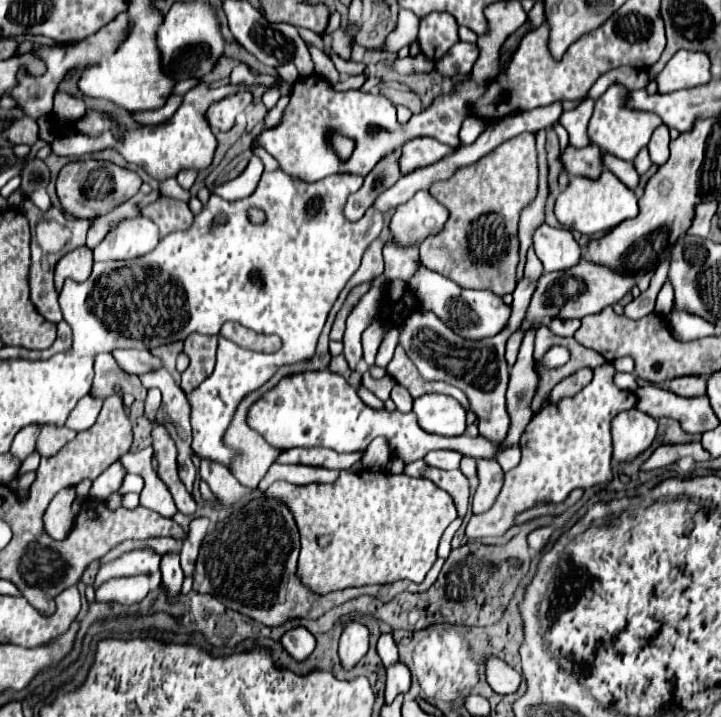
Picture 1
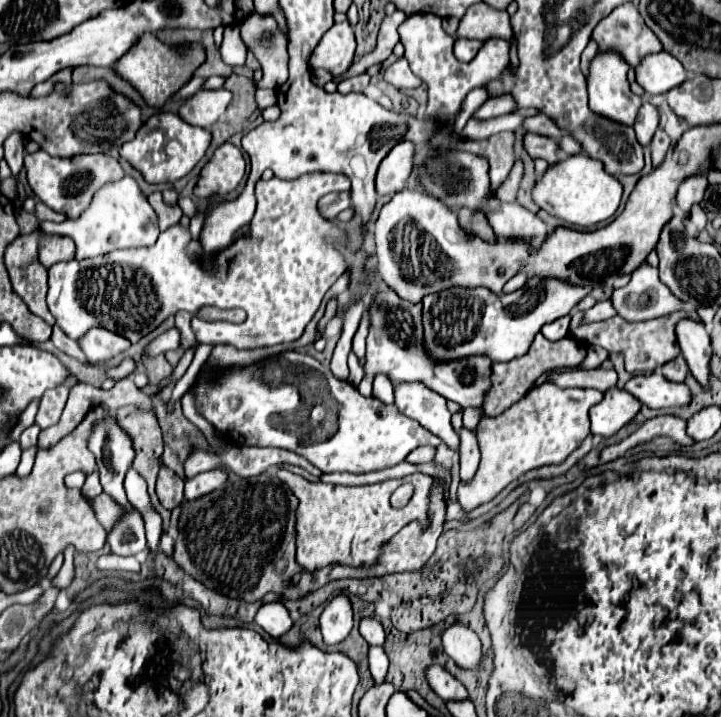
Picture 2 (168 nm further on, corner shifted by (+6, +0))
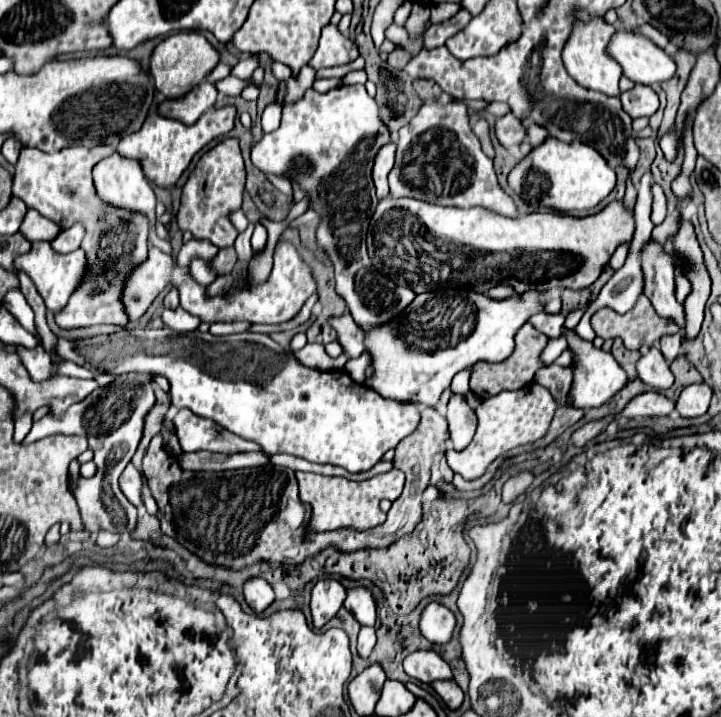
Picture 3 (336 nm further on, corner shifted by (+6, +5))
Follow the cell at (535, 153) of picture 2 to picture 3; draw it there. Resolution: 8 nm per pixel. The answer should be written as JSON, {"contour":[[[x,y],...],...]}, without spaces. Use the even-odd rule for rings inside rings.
{"contour":[[[504,114],[504,116],[496,118],[494,134],[504,148],[510,148],[510,146],[518,146],[524,140],[526,130],[524,130],[524,124],[516,116]]]}

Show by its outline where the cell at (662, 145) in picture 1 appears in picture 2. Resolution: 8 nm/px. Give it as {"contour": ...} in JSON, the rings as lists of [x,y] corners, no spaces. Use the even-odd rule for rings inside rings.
{"contour":[[[642,103],[638,119],[634,123],[634,131],[636,131],[636,137],[642,147],[650,145],[656,129],[658,129],[658,119],[660,119],[660,115],[658,115],[656,107],[652,107],[650,103]]]}

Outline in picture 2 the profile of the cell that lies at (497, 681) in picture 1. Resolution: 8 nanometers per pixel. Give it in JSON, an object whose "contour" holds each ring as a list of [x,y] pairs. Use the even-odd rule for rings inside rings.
{"contour":[[[452,625],[442,635],[444,651],[462,667],[470,671],[482,669],[482,643],[478,635],[464,627],[464,625]]]}

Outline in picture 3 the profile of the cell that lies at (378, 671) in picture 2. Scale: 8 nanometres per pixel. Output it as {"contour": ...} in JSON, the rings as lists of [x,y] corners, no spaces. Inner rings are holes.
{"contour":[[[362,626],[360,632],[358,632],[358,646],[356,646],[358,654],[362,658],[368,658],[370,652],[372,652],[372,648],[374,648],[374,644],[376,644],[376,632],[374,632],[374,628]]]}

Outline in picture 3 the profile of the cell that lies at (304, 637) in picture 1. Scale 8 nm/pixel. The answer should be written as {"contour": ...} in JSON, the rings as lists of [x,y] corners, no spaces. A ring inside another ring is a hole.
{"contour":[[[256,576],[256,578],[248,578],[244,582],[244,598],[250,608],[254,608],[256,612],[262,612],[266,606],[272,604],[274,592],[264,578]]]}

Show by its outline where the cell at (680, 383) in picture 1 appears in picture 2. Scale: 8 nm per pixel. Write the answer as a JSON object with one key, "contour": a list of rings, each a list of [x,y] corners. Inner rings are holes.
{"contour":[[[678,357],[678,359],[674,359],[662,367],[662,375],[672,383],[684,383],[686,375],[688,375],[688,365],[682,357]]]}

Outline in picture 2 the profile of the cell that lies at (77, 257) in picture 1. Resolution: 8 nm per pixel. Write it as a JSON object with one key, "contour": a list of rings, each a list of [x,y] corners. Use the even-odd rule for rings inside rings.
{"contour":[[[46,235],[40,241],[40,263],[48,269],[48,265],[60,263],[60,261],[72,261],[76,259],[74,251],[76,251],[76,245],[70,237]]]}

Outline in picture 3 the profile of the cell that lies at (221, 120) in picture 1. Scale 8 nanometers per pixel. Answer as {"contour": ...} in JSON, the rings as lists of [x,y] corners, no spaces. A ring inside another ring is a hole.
{"contour":[[[202,82],[182,98],[162,100],[158,106],[158,114],[180,120],[184,124],[194,124],[204,112],[208,112],[214,106],[216,96],[218,96],[218,90],[214,88],[214,84]]]}

